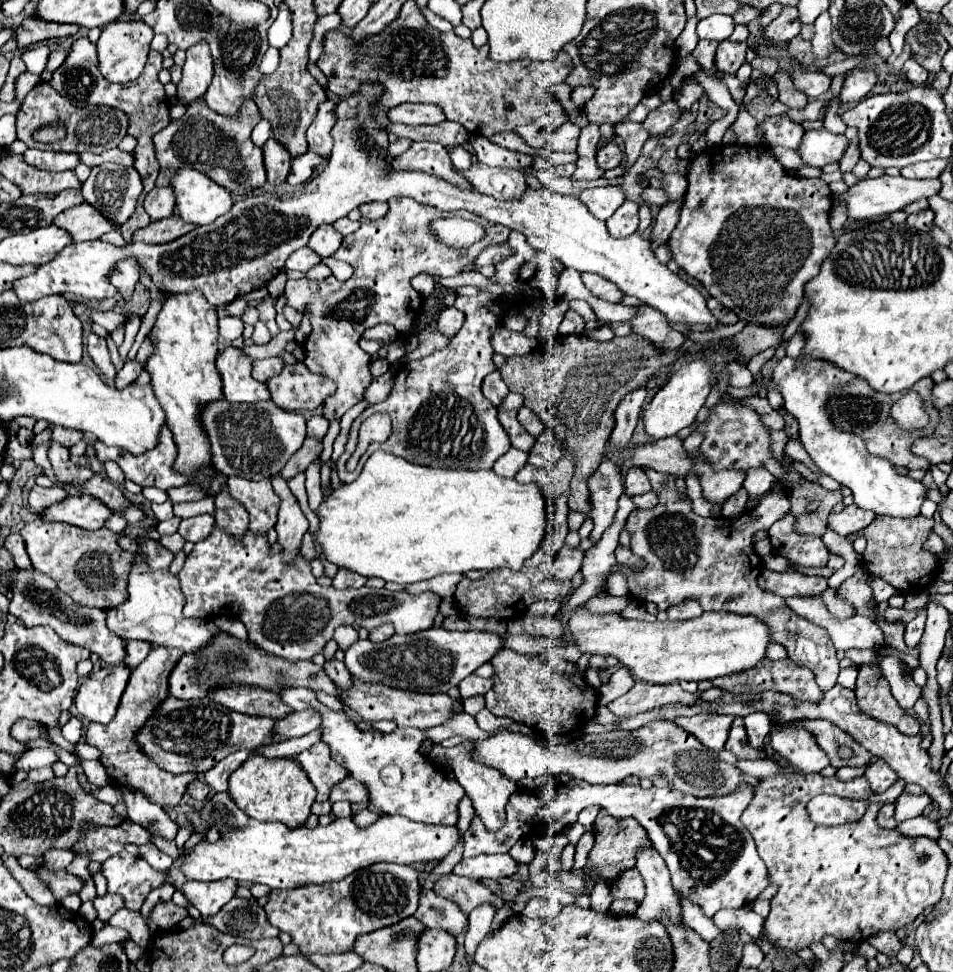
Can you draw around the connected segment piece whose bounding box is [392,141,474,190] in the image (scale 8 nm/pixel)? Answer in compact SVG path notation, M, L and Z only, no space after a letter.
M412 142L408 152L392 160L392 168L394 170L420 170L420 172L444 178L460 186L462 190L474 190L474 186L464 178L464 174L452 166L446 148L439 143Z

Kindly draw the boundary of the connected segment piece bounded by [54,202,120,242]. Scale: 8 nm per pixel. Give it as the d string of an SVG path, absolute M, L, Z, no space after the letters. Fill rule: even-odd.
M86 202L58 214L54 224L58 228L68 230L72 234L74 242L96 240L102 234L120 228L120 226L116 226L116 222L108 222L108 218L104 218L104 214L100 214L94 206L88 206Z

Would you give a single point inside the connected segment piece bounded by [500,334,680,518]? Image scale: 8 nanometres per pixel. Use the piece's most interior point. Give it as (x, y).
(574, 386)

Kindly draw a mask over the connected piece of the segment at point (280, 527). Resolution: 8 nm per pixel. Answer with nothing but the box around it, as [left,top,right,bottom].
[272,476,308,562]

